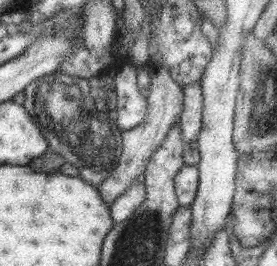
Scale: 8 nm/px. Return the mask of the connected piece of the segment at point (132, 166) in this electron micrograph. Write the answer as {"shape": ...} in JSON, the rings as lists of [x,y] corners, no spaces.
{"shape":[[[148,49],[148,59],[146,66],[148,67],[150,76],[149,92],[144,101],[147,104],[147,117],[134,128],[121,131],[119,137],[119,151],[114,170],[96,186],[100,198],[110,206],[114,200],[118,198],[132,184],[139,174],[145,171],[150,155],[156,150],[160,141],[164,138],[165,132],[170,128],[174,121],[178,121],[181,111],[181,100],[183,97],[182,87],[172,81],[169,77],[168,70],[161,65],[154,57],[153,50]]]}

